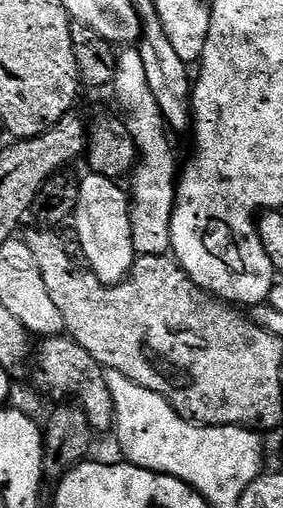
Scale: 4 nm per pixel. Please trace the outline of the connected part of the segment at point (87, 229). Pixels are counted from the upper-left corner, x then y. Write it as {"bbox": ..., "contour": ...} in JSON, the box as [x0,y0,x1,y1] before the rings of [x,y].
{"bbox":[71,173,135,288],"contour":[[[91,173],[84,177],[79,182],[77,211],[73,213],[71,226],[77,229],[75,241],[81,246],[81,258],[89,261],[88,269],[103,285],[112,288],[123,282],[133,267],[135,251],[129,219],[131,198],[117,187],[120,185],[112,178]]]}

